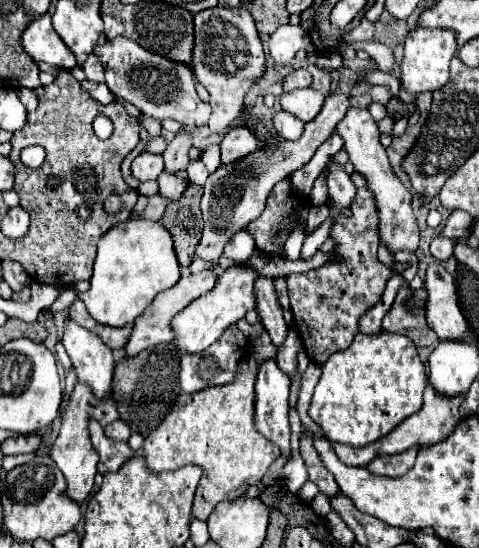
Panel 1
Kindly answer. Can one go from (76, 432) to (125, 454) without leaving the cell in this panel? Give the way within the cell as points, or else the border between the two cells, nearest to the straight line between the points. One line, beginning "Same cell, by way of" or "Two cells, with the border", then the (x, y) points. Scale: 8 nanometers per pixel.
Two cells, with the border (97, 472), (99, 456), (90, 440), (87, 427), (88, 420), (96, 419), (97, 423), (100, 423), (103, 427)

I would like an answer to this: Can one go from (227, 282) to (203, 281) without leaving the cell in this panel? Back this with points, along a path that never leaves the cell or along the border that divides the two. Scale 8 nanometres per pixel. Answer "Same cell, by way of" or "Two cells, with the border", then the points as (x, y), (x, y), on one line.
Two cells, with the border (171, 343), (173, 340), (171, 321), (174, 319), (174, 316), (184, 310), (188, 304), (210, 292), (216, 285), (217, 274)

